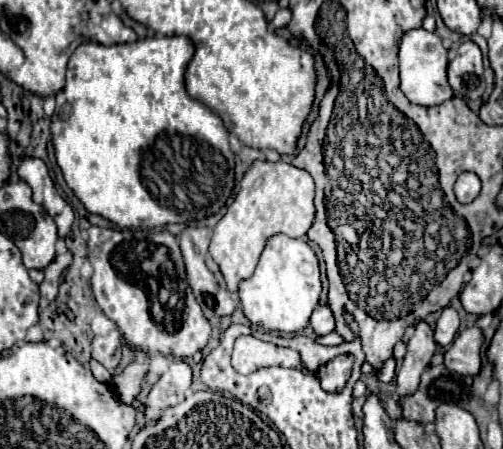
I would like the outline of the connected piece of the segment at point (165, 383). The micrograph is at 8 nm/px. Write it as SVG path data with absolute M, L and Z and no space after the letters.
M177 359L171 363L169 371L161 375L161 379L153 385L147 401L145 401L145 421L147 425L159 421L159 415L185 399L187 389L191 387L191 367Z

